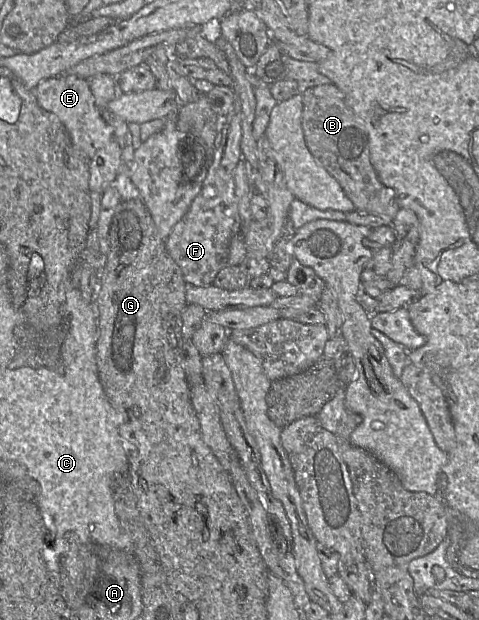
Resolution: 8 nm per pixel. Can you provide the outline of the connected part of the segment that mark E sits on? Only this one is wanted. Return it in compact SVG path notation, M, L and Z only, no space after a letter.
M63 74L41 81L34 91L41 108L60 119L75 147L89 160L97 150L114 139L114 127L106 122L97 108L88 80Z

